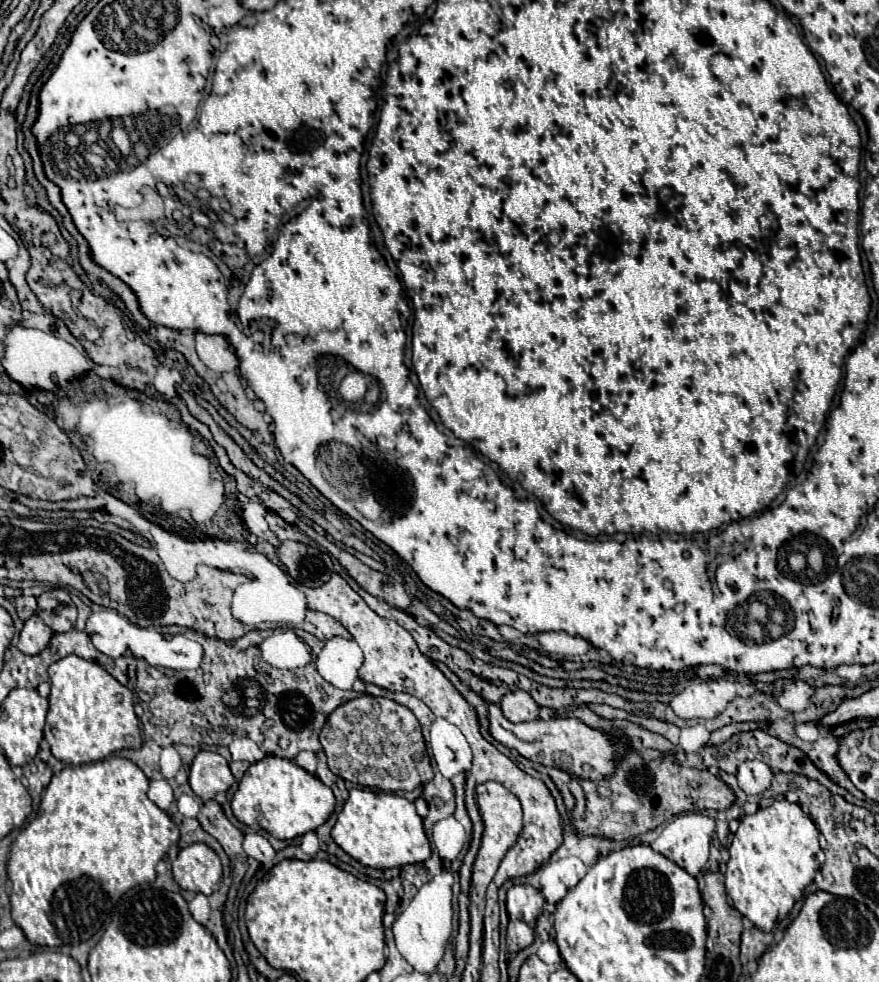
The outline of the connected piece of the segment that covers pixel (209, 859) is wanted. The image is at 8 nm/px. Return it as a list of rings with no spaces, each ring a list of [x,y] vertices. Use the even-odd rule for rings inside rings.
[[[205,844],[187,846],[173,862],[173,878],[183,890],[211,896],[221,882],[221,860]]]

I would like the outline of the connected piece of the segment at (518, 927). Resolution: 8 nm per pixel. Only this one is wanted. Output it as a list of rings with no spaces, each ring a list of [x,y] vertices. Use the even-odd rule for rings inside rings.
[[[509,920],[505,940],[507,940],[507,950],[515,954],[515,952],[527,948],[535,940],[535,930],[527,922]]]

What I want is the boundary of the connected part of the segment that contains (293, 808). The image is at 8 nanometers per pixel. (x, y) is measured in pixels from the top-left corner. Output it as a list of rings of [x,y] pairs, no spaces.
[[[267,756],[247,768],[231,800],[231,808],[235,818],[249,828],[265,830],[277,840],[291,840],[317,830],[323,822],[327,822],[335,808],[335,796],[317,776],[305,772],[291,760]]]

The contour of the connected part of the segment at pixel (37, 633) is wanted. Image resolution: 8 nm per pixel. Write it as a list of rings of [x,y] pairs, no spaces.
[[[35,614],[35,616],[31,616],[31,618],[25,622],[25,626],[23,626],[23,630],[21,630],[21,636],[19,636],[17,648],[19,648],[23,654],[35,656],[35,654],[39,654],[41,650],[47,648],[51,636],[53,636],[51,628]]]

